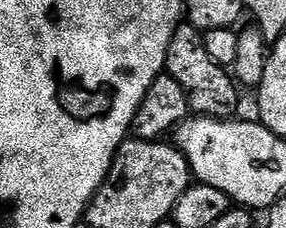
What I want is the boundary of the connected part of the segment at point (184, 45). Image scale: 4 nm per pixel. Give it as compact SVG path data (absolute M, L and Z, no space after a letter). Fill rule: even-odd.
M189 23L179 24L177 31L172 35L172 43L168 43L166 52L165 72L180 87L184 87L184 95L188 95L191 114L200 117L220 117L230 119L235 116L238 109L239 86L233 76L223 66L208 55L206 38L203 30Z

